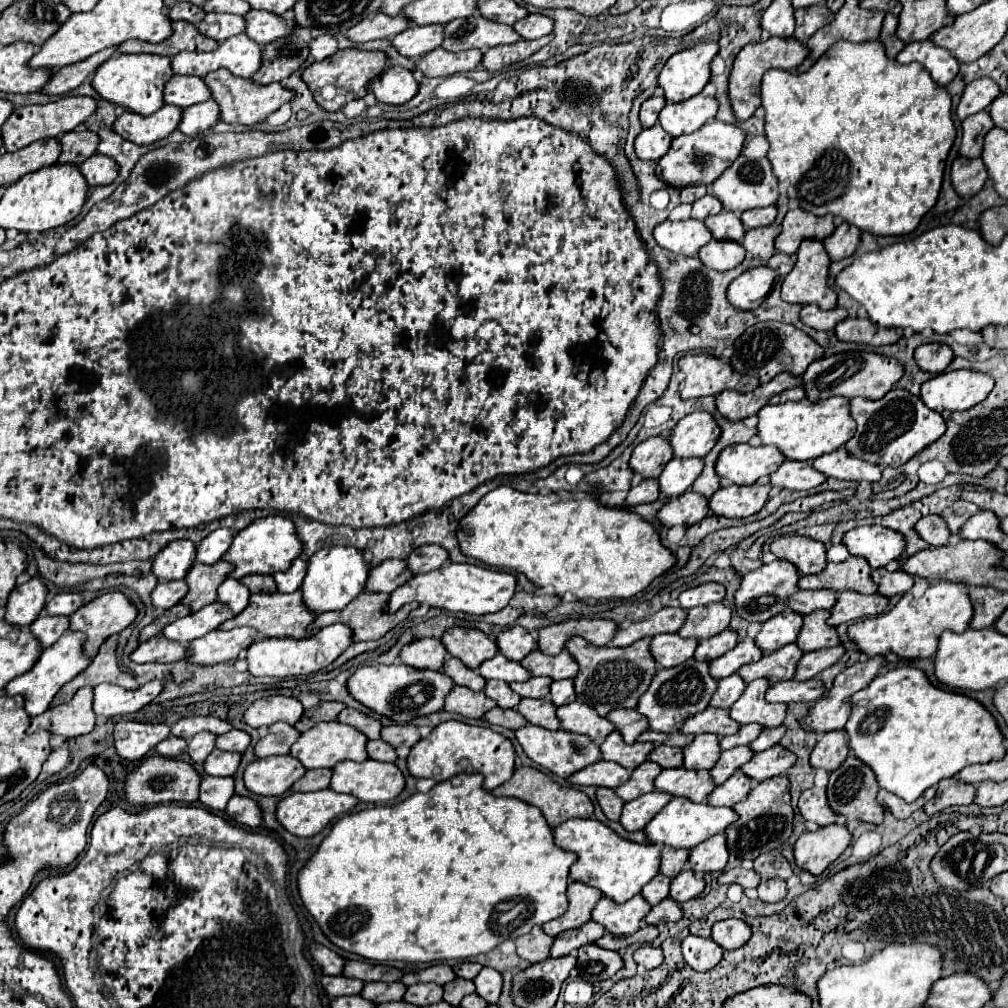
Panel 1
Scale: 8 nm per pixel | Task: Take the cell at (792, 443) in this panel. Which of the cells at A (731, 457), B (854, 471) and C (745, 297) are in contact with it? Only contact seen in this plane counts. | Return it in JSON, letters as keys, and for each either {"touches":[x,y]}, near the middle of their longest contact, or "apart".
{"A":{"touches":[777,447]},"B":{"touches":[828,453]},"C":"apart"}

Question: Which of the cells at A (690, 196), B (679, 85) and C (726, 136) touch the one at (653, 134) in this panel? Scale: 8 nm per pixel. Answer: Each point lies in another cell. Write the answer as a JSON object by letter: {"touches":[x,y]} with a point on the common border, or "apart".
{"A":"apart","B":"apart","C":{"touches":[668,149]}}

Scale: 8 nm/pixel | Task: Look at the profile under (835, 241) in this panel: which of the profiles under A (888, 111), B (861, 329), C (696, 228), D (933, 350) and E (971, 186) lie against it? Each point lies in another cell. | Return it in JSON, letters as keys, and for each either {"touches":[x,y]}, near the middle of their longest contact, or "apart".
{"A":{"touches":[854,225]},"B":"apart","C":"apart","D":"apart","E":"apart"}

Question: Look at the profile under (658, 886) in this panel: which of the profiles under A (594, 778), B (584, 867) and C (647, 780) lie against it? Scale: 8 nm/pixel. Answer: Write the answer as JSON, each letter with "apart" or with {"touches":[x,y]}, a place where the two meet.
{"A":"apart","B":{"touches":[648,882]},"C":"apart"}

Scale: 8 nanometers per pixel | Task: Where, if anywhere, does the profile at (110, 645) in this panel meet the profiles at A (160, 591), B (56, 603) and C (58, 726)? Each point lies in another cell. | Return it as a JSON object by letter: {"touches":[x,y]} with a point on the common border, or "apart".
{"A":"apart","B":"apart","C":{"touches":[80,688]}}

